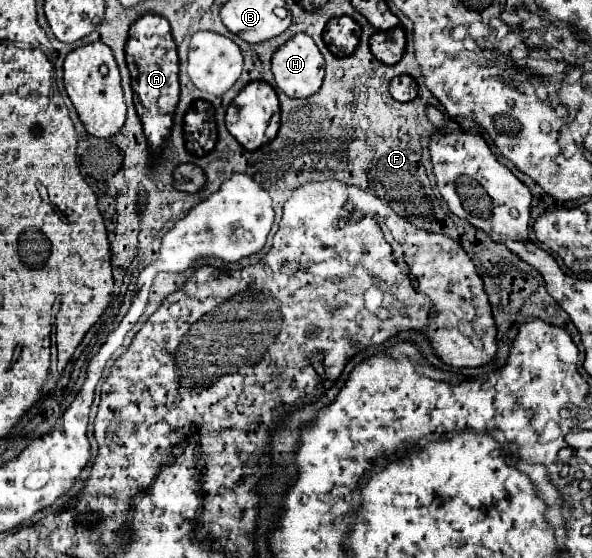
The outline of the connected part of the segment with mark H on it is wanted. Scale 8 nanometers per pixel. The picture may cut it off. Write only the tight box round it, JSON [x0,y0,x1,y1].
[272,33,324,99]

